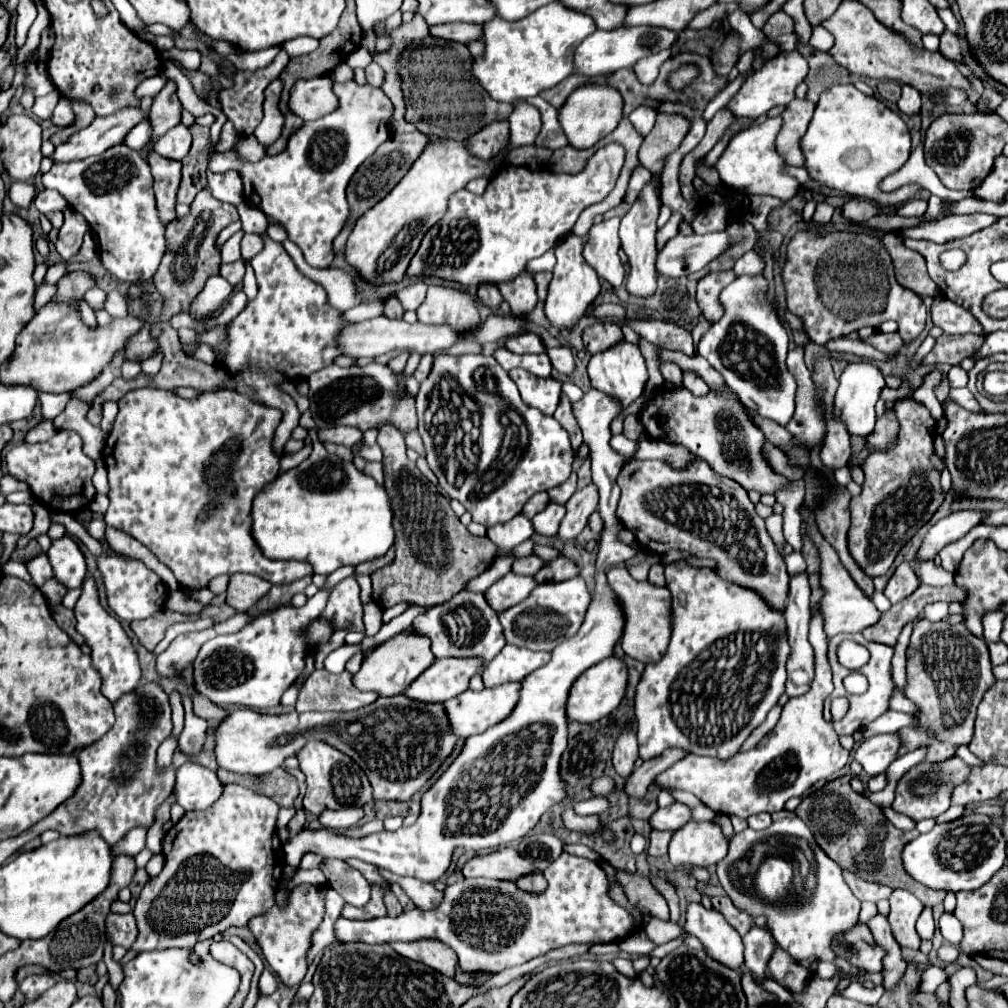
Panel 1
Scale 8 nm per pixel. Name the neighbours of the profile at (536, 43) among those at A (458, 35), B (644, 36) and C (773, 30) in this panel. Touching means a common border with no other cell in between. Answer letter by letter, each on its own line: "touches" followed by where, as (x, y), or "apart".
A: touches (482, 32)
B: touches (576, 47)
C: apart

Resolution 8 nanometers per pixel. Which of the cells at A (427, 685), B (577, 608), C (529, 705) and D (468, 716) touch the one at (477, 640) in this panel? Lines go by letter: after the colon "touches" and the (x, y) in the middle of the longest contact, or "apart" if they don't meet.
A: touches (461, 657)
B: touches (501, 628)
C: apart
D: apart

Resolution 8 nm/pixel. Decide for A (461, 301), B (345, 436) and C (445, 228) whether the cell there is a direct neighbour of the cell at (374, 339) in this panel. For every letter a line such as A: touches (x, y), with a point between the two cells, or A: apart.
A: touches (440, 325)
B: apart
C: apart

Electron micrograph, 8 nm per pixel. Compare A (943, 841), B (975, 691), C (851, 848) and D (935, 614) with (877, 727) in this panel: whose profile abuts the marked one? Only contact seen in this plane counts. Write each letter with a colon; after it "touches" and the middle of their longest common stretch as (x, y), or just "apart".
A: apart
B: touches (908, 725)
C: apart
D: apart

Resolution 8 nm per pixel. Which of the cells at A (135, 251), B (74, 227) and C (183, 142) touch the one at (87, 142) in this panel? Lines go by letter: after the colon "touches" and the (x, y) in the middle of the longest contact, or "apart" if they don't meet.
A: touches (87, 156)
B: apart
C: apart

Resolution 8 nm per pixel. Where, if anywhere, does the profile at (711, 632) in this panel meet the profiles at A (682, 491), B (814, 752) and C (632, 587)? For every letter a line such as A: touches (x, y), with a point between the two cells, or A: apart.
A: touches (747, 588)
B: touches (713, 756)
C: touches (670, 627)

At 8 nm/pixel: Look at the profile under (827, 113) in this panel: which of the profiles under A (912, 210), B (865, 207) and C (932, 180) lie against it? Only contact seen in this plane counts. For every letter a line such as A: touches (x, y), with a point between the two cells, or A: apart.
A: touches (906, 201)
B: touches (867, 199)
C: touches (903, 184)

